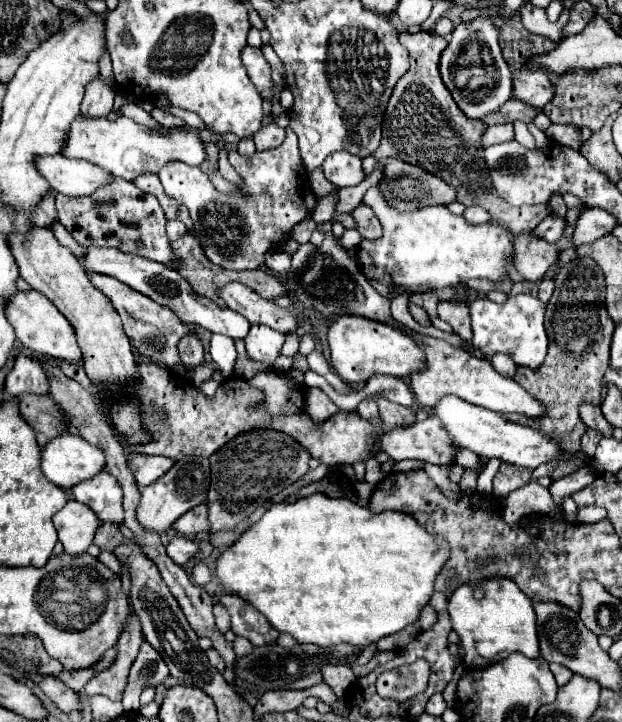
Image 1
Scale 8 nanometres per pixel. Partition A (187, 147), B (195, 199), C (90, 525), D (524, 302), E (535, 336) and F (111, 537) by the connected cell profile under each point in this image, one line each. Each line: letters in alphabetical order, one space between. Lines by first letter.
A
B
C
D E
F

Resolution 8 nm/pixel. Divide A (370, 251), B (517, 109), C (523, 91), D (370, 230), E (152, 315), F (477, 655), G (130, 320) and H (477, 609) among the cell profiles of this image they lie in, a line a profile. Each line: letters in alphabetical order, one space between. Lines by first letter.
A
B
C
D
E G
F H

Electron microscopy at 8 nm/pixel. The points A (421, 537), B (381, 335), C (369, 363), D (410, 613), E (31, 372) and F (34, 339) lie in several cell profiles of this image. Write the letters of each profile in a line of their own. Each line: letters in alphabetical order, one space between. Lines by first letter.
A D
B C
E
F

